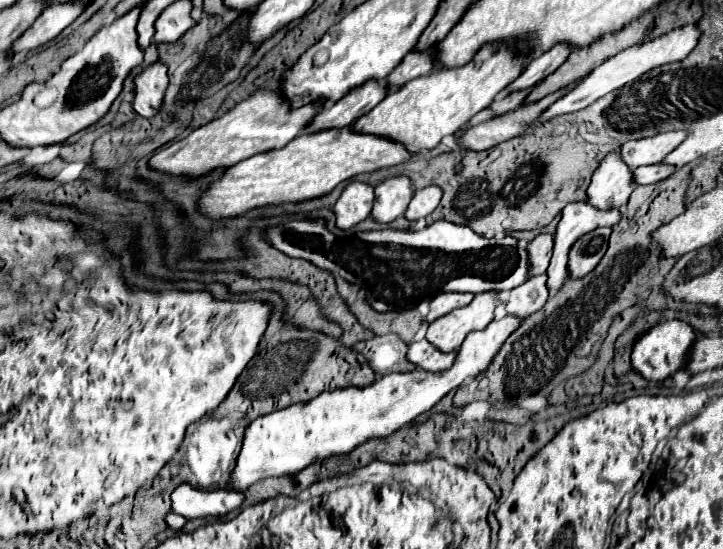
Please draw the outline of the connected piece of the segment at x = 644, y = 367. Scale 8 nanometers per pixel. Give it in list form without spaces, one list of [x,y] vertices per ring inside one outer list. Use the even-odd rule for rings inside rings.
[[[662,321],[656,327],[652,327],[646,335],[642,335],[636,343],[634,343],[634,351],[632,351],[632,367],[646,379],[646,381],[656,381],[662,383],[664,379],[672,377],[676,371],[682,371],[688,363],[688,353],[690,347],[696,339],[694,329],[684,323],[684,321]]]

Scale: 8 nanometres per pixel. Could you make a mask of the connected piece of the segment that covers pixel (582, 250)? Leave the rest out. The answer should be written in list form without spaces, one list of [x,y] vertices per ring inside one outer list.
[[[598,227],[586,235],[582,235],[568,253],[568,275],[572,279],[584,277],[590,273],[602,259],[602,255],[608,249],[608,237],[610,237],[610,227]]]

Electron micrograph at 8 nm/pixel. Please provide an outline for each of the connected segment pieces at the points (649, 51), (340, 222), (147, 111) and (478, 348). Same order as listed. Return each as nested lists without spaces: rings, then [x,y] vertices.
[[[686,25],[686,27],[680,27],[680,29],[672,29],[648,43],[640,43],[640,45],[634,45],[630,49],[624,49],[622,53],[610,57],[608,61],[604,61],[602,65],[598,65],[594,71],[590,71],[574,89],[570,89],[564,97],[560,97],[558,101],[554,101],[542,115],[540,115],[540,123],[544,121],[550,121],[558,115],[566,115],[566,113],[574,113],[574,111],[580,111],[588,105],[592,105],[596,99],[604,97],[606,93],[614,91],[614,89],[620,89],[622,85],[638,79],[640,75],[648,73],[650,69],[654,67],[660,67],[660,65],[666,65],[666,63],[674,63],[674,61],[682,61],[698,43],[698,37],[700,37],[700,31],[696,25]]]
[[[358,181],[350,183],[336,201],[336,205],[332,207],[336,215],[336,227],[348,231],[354,225],[358,225],[370,215],[372,203],[374,203],[374,189],[370,185]]]
[[[156,61],[134,77],[134,101],[132,107],[140,117],[154,117],[162,105],[162,97],[168,85],[166,65]]]
[[[506,315],[500,321],[492,321],[486,329],[470,333],[458,349],[456,361],[450,369],[440,373],[428,373],[422,369],[410,373],[390,373],[374,381],[366,389],[336,389],[324,391],[316,399],[304,405],[292,405],[282,411],[258,417],[250,423],[244,435],[244,445],[232,473],[232,489],[248,489],[252,483],[266,477],[282,477],[298,473],[316,461],[350,453],[358,445],[370,439],[384,439],[404,425],[410,425],[418,415],[430,411],[444,395],[458,389],[466,379],[482,375],[504,341],[520,327],[522,319]]]

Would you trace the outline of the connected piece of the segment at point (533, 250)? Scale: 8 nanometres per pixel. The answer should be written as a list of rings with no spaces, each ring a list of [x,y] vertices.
[[[538,235],[536,239],[532,239],[532,243],[526,245],[528,265],[532,265],[532,275],[530,277],[546,273],[546,267],[548,267],[550,257],[552,257],[552,245],[554,245],[552,235]]]

